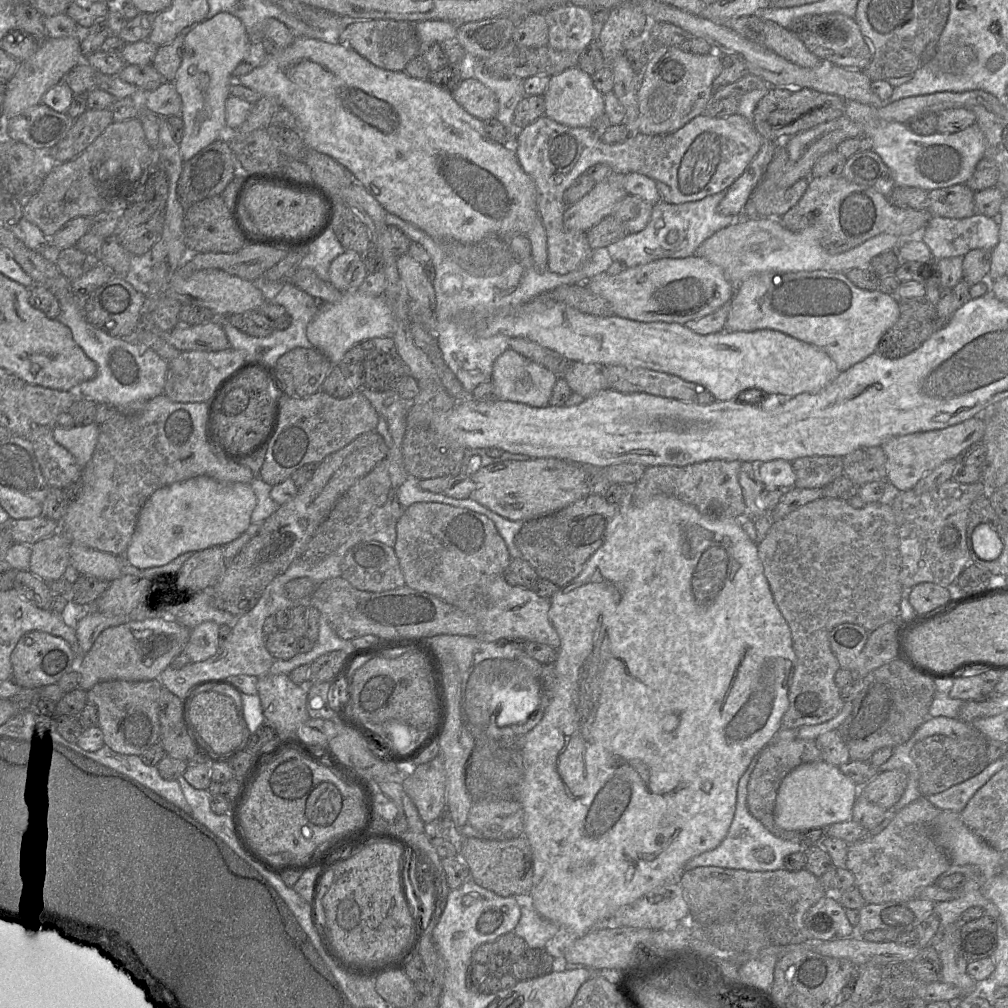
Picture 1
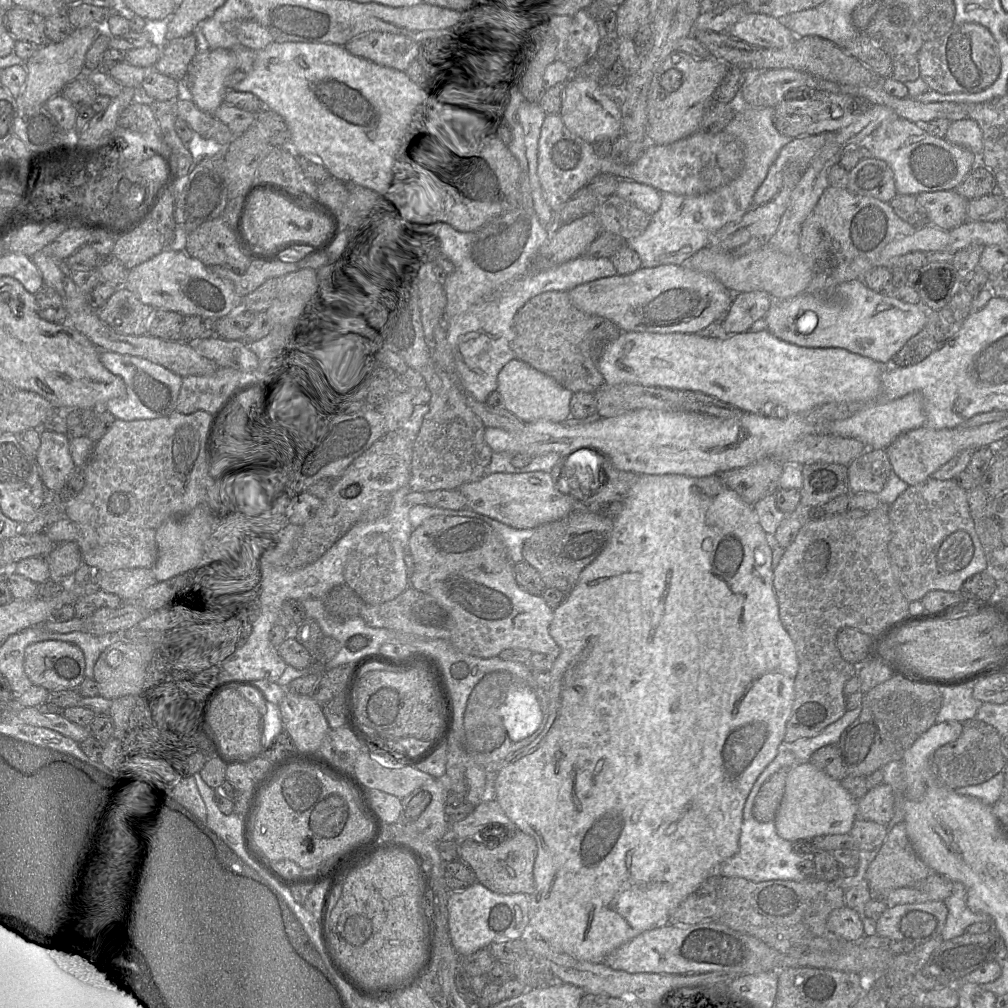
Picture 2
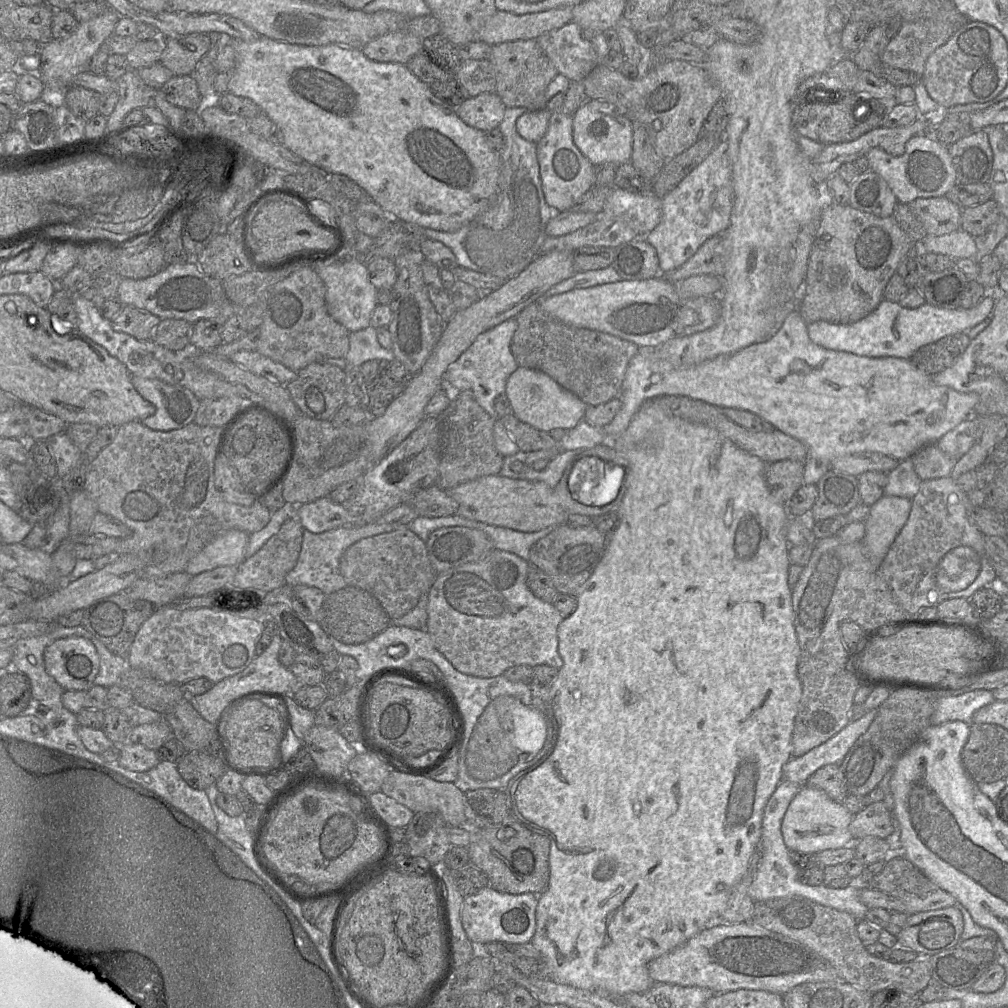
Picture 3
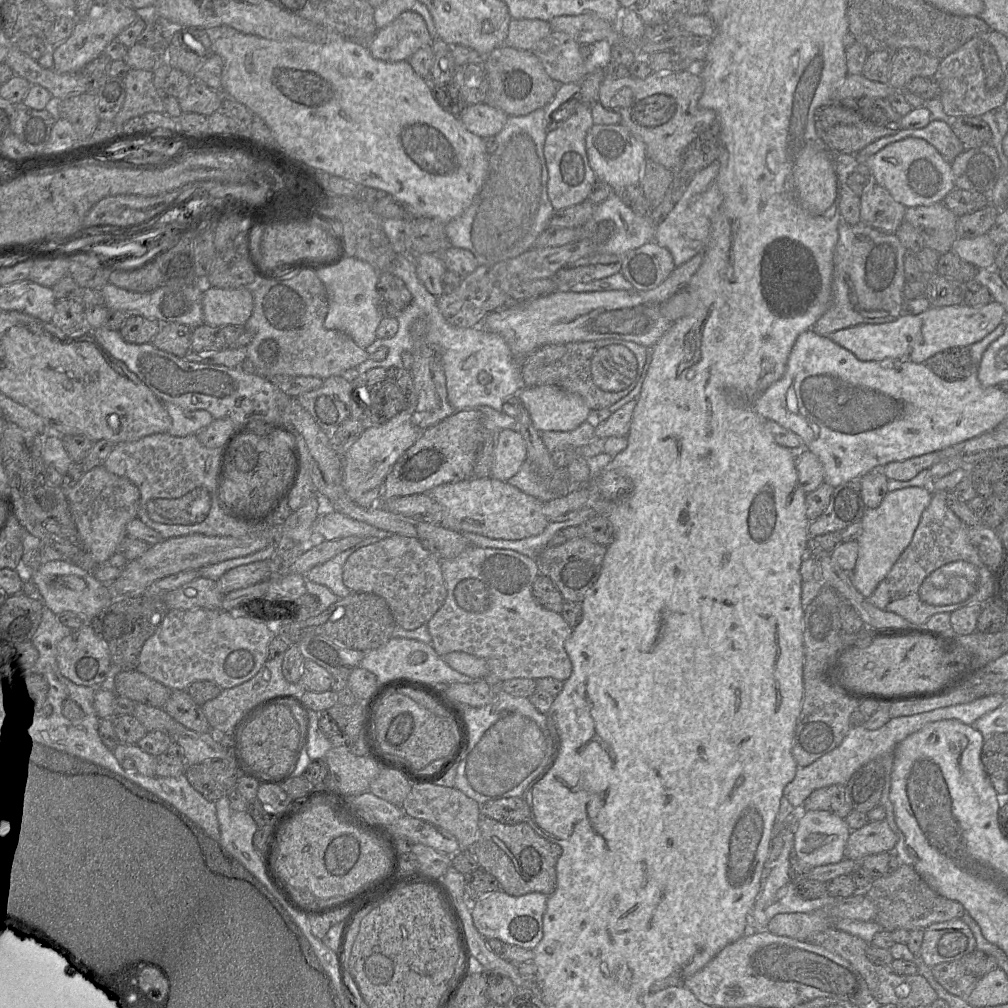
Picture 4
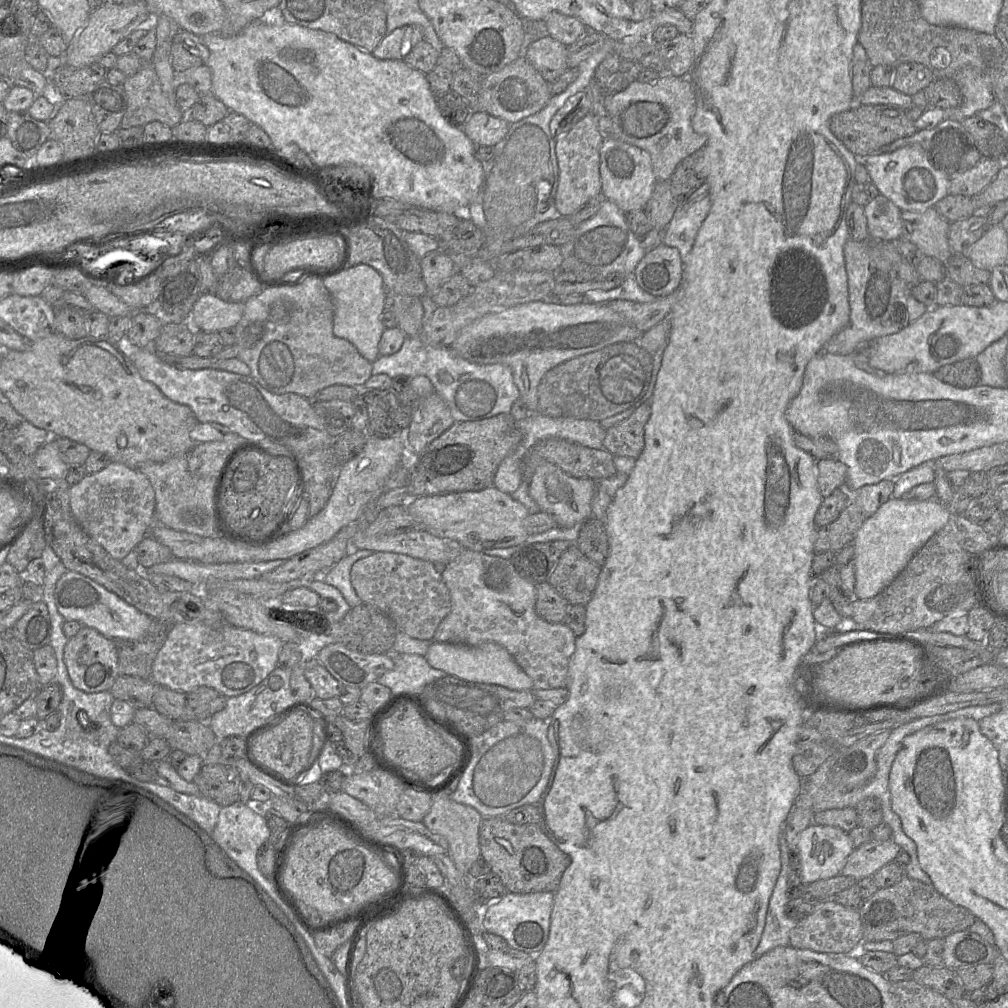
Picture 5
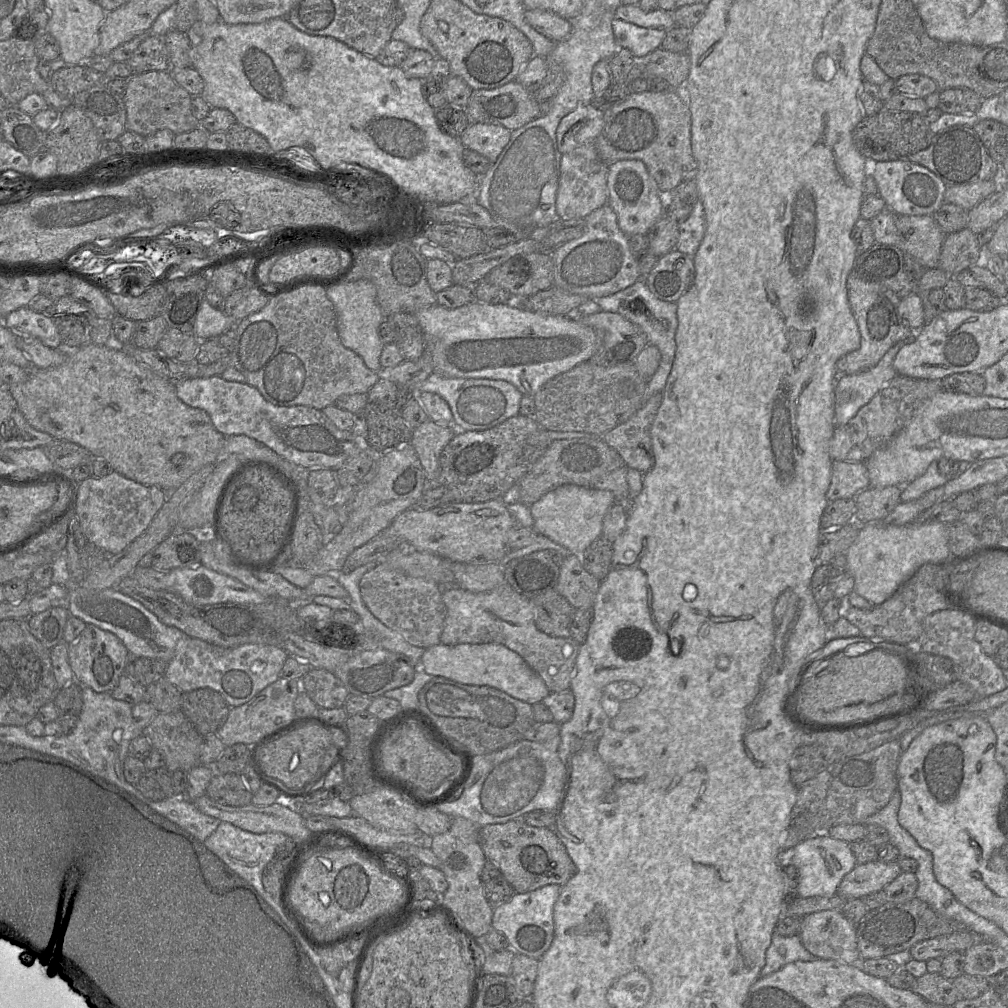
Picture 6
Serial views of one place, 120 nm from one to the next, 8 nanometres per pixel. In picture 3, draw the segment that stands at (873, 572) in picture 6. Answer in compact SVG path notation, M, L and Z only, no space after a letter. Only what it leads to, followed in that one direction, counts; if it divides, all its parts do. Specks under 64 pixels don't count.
M882 496L870 507L865 522L863 539L867 555L875 568L879 568L897 535L906 524L912 499Z

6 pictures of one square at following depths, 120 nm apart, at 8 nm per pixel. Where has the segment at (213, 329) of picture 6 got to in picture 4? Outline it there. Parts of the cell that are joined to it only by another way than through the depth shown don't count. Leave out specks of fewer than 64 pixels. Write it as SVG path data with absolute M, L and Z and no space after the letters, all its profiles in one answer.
M204 285L202 308L204 324L218 328L244 326L253 311L252 292L248 288L222 289Z

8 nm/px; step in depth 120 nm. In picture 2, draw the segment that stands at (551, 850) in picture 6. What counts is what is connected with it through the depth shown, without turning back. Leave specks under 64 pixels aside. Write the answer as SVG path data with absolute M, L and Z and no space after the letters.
M515 829L503 841L494 842L486 845L478 839L460 841L459 860L472 869L477 882L495 893L531 895L535 891L536 840L520 829Z

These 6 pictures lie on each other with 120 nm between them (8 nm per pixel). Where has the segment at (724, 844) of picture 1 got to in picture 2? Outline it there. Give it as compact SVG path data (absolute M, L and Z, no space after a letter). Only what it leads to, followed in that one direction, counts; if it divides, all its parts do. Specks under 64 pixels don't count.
M783 745L775 759L766 767L753 785L743 808L743 822L739 838L739 850L731 858L718 866L718 875L724 877L741 877L752 882L765 882L772 880L803 881L806 876L798 870L798 864L802 860L794 850L793 843L783 839L776 832L774 821L759 822L753 816L753 806L761 786L774 773L779 770L791 771L796 763L796 756Z

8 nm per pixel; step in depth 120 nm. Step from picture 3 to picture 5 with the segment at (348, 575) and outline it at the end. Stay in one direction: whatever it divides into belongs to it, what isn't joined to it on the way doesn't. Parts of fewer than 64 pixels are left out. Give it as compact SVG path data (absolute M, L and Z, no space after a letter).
M372 552L357 560L350 570L353 590L364 603L387 614L408 636L433 641L439 624L451 611L451 597L436 565L393 552Z

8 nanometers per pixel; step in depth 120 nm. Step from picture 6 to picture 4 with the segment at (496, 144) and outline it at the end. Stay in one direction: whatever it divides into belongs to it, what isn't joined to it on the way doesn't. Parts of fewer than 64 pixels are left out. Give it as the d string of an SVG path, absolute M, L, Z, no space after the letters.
M486 102L471 104L460 115L460 121L471 133L485 139L496 136L505 126L508 116Z

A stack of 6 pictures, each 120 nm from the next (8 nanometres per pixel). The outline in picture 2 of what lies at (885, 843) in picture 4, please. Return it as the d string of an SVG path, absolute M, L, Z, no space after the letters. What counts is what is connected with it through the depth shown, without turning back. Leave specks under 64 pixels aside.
M884 782L870 788L866 795L857 802L857 818L888 825L893 815L893 790Z

